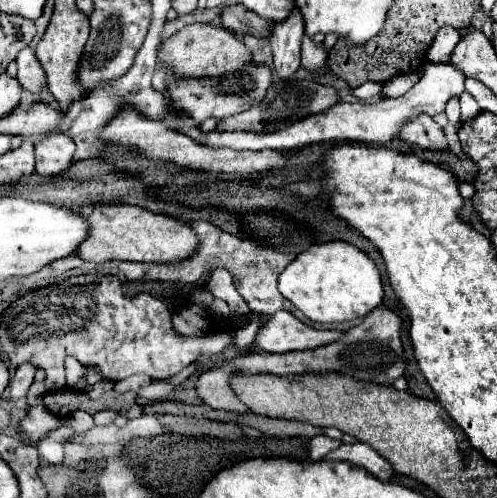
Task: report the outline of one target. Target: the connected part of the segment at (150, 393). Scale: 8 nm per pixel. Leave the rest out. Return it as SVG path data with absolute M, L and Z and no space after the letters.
M163 382L152 383L141 388L138 395L148 401L166 400L176 387Z

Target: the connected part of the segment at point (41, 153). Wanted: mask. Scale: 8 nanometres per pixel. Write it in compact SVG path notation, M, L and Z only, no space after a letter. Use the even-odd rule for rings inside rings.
M52 135L36 145L36 171L40 175L62 173L74 157L74 141L68 135Z

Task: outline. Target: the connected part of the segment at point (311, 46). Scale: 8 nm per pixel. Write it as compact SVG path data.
M304 35L304 41L302 41L302 65L310 71L328 69L328 51L322 45L312 43L308 35Z

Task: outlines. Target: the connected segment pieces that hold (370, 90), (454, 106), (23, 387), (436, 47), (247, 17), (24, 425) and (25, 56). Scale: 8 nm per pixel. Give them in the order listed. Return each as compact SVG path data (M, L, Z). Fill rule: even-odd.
M364 83L356 89L352 89L352 93L358 97L358 99L370 99L370 97L378 97L382 95L382 89L384 89L384 83Z
M457 97L450 99L445 107L448 120L454 124L460 123L460 104Z
M20 365L10 381L10 399L16 407L28 407L26 405L26 393L28 393L28 387L34 379L34 367L32 365Z
M442 27L428 49L428 61L446 61L456 43L460 41L460 33L454 27Z
M244 5L226 7L222 11L222 23L236 33L252 33L258 37L266 37L270 33L270 21L248 11Z
M38 405L38 407L30 407L28 415L20 421L20 429L22 433L32 441L36 443L38 439L42 439L48 431L56 429L58 427L58 417L48 413L48 409L44 409L44 405Z
M30 47L22 49L16 57L16 65L18 65L18 81L32 93L40 91L46 85L46 75L42 65L38 63L34 51Z

